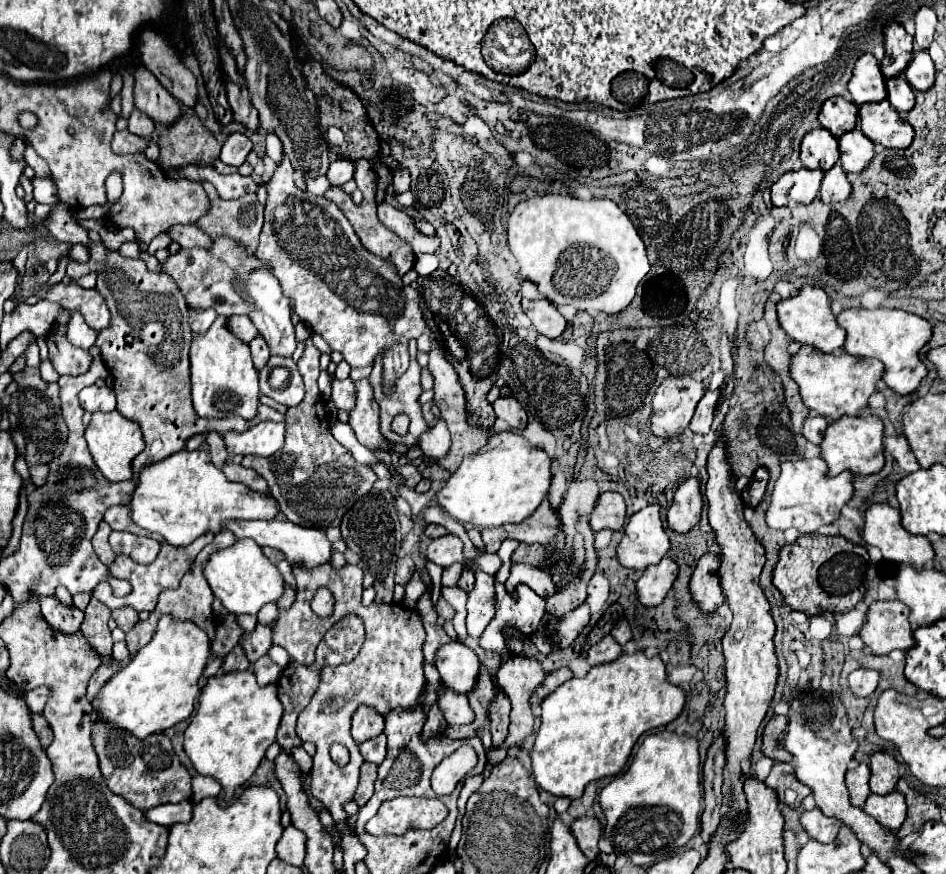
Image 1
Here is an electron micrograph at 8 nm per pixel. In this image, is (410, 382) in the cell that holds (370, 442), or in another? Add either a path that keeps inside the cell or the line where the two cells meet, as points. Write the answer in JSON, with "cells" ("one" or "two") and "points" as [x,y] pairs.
{"cells":"two","points":[[368,379],[369,383],[372,385],[373,388],[374,400],[376,400],[376,402],[379,404],[381,433],[389,441]]}

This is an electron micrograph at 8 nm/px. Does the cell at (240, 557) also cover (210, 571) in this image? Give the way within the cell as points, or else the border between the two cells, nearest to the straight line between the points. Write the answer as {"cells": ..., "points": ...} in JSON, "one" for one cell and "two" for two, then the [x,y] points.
{"cells":"one","points":[[223,567]]}

